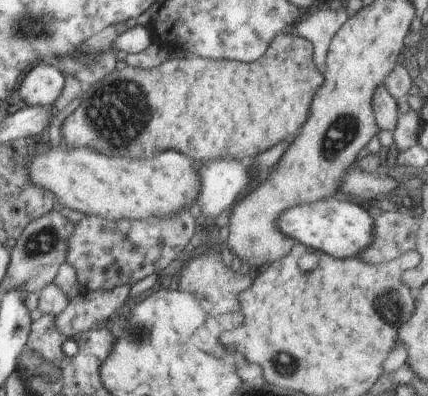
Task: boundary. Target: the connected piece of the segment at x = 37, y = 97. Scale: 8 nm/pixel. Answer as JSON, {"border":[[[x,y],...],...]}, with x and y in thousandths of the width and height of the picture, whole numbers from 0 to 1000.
{"border":[[[119,162],[79,164],[61,187],[42,235],[68,270],[114,270],[143,242],[152,189]]]}

